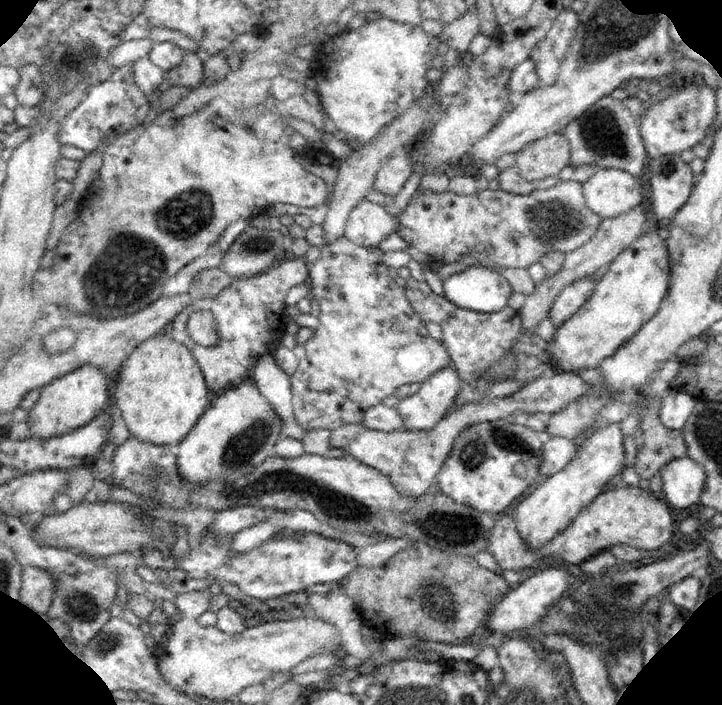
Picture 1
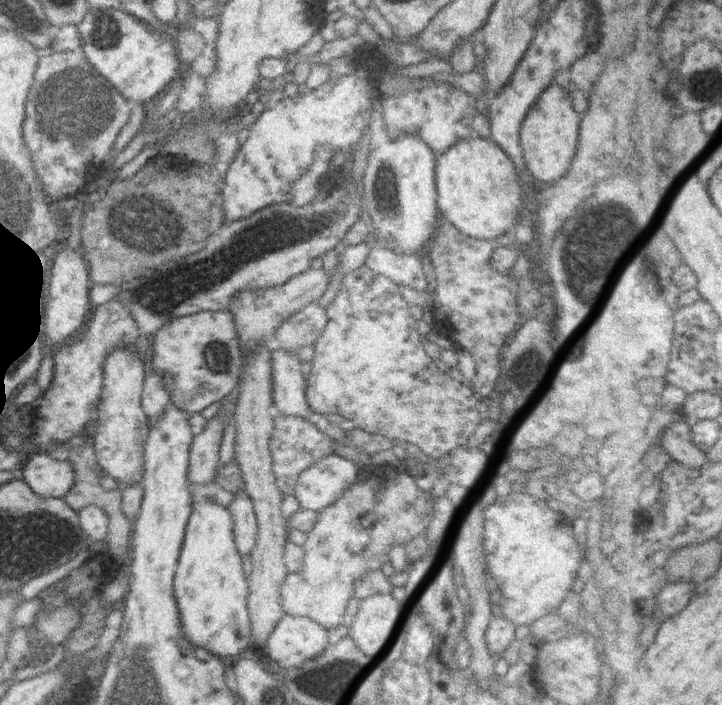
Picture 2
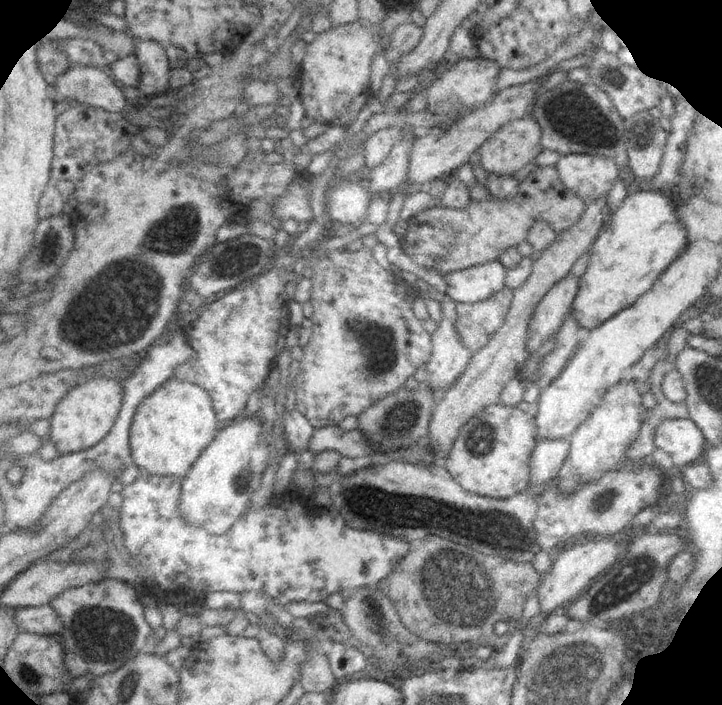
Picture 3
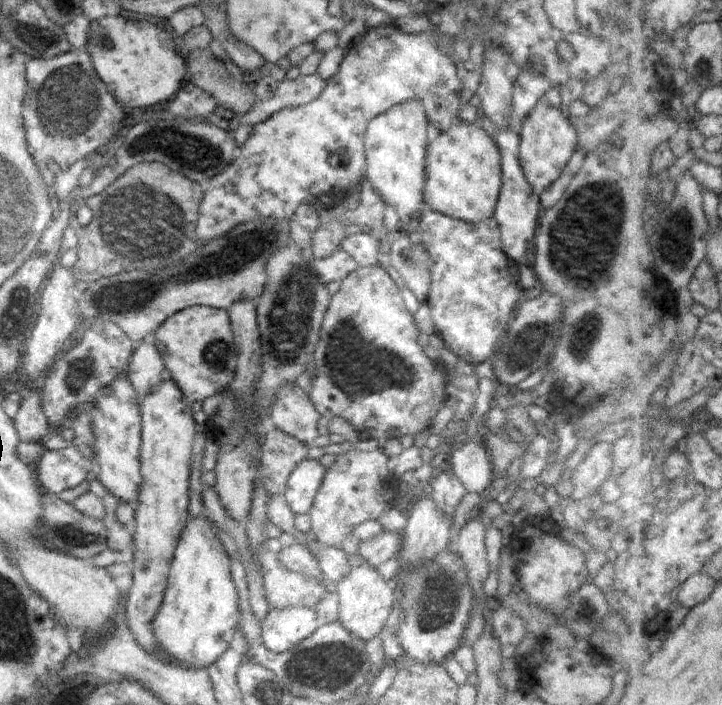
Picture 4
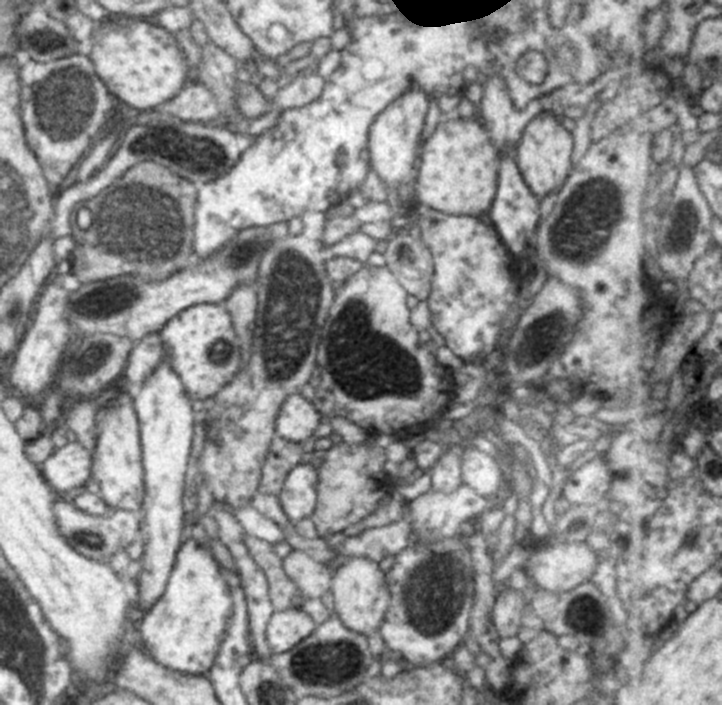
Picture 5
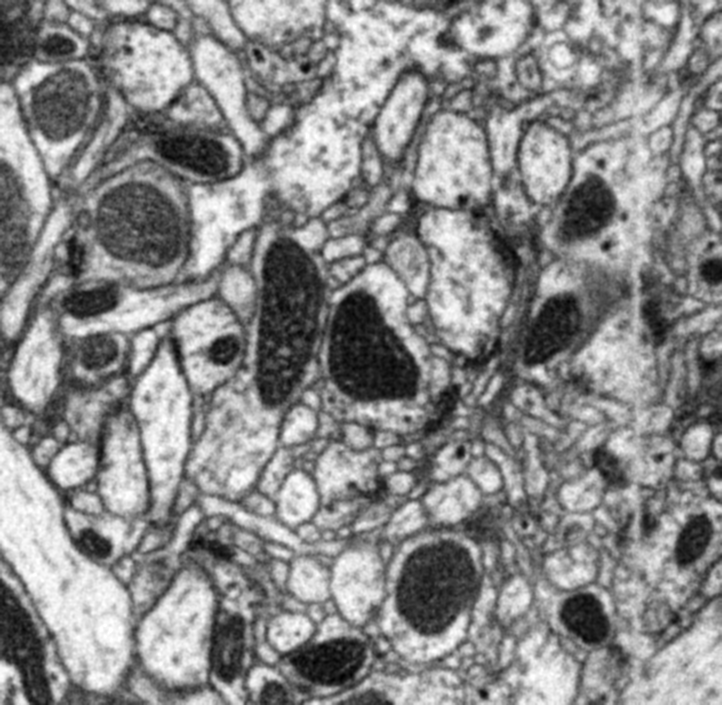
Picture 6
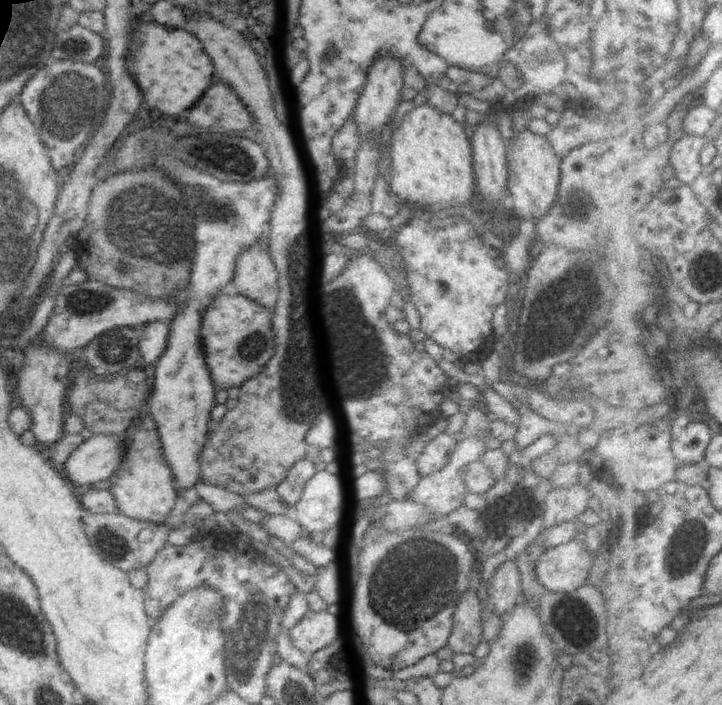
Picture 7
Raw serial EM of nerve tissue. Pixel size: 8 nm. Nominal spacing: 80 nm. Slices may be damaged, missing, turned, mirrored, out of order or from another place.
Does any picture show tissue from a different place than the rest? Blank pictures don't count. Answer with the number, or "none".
none

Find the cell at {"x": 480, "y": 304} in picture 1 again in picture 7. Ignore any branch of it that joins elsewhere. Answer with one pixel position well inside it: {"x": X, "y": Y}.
{"x": 325, "y": 501}

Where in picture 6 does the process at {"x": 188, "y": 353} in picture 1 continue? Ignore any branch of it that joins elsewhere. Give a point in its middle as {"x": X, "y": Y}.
{"x": 454, "y": 171}

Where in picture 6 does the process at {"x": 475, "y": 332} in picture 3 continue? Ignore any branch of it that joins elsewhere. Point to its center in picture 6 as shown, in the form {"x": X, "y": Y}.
{"x": 282, "y": 463}

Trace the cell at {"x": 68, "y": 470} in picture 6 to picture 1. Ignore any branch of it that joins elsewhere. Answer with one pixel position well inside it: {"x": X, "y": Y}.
{"x": 683, "y": 479}

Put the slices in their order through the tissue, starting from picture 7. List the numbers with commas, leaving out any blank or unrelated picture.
7, 6, 5, 4, 3, 2, 1

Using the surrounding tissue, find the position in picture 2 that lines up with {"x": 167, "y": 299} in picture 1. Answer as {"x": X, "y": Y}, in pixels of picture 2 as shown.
{"x": 551, "y": 267}

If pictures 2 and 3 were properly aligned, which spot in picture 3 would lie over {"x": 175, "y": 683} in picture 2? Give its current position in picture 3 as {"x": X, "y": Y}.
{"x": 710, "y": 205}

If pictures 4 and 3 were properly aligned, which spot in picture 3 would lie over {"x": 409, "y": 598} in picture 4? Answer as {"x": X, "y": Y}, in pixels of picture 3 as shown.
{"x": 469, "y": 127}

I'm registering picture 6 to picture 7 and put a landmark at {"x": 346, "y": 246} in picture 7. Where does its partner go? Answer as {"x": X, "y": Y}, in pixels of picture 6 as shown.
{"x": 367, "y": 244}

